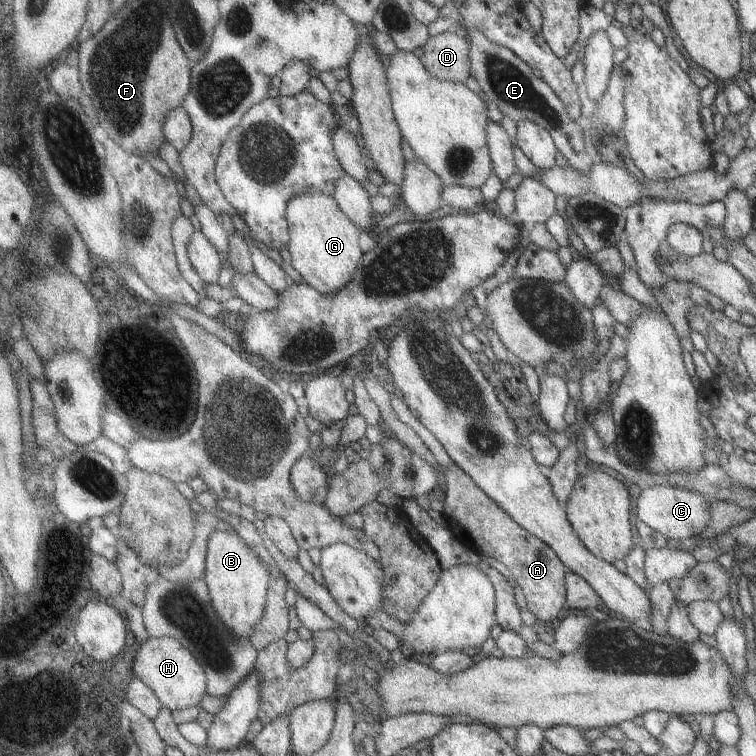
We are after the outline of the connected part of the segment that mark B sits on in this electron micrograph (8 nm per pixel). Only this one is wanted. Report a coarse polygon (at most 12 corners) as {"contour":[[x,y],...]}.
{"contour":[[237,531],[210,538],[214,606],[238,638],[266,615],[273,566]]}

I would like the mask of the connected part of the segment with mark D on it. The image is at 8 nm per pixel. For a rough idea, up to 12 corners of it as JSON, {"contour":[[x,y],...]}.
{"contour":[[454,31],[432,36],[423,62],[440,80],[472,75],[469,40]]}

